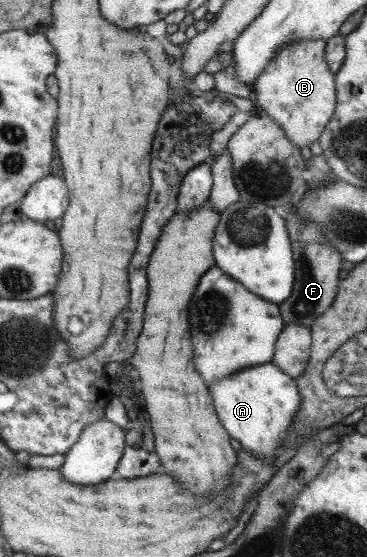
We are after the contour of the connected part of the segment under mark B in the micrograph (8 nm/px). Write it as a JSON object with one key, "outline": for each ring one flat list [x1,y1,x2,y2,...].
{"outline":[[323,40,295,41,278,51,275,59,251,86,255,106,265,110,282,127,286,138,299,149,311,146,321,136,326,122,334,114,334,72,329,69,325,58,326,42]]}

